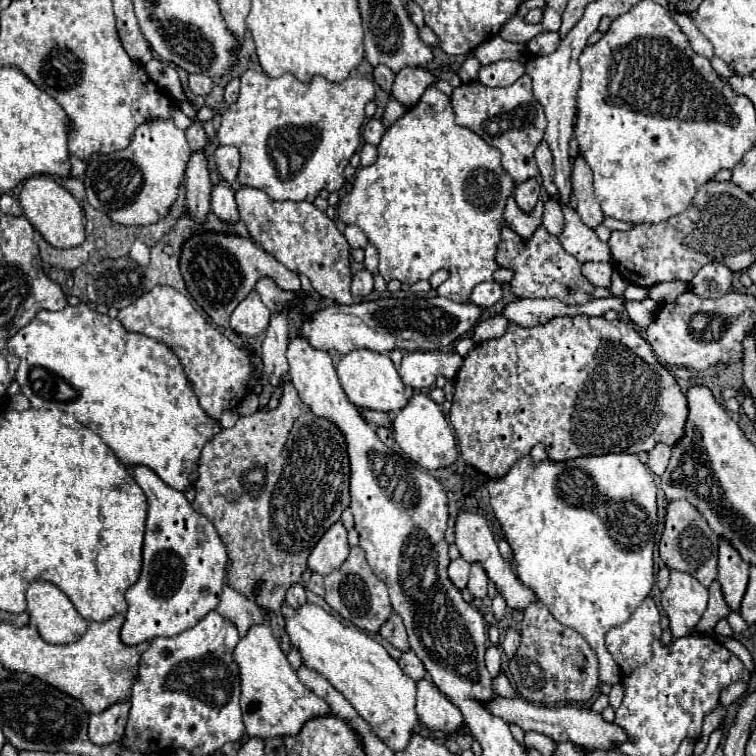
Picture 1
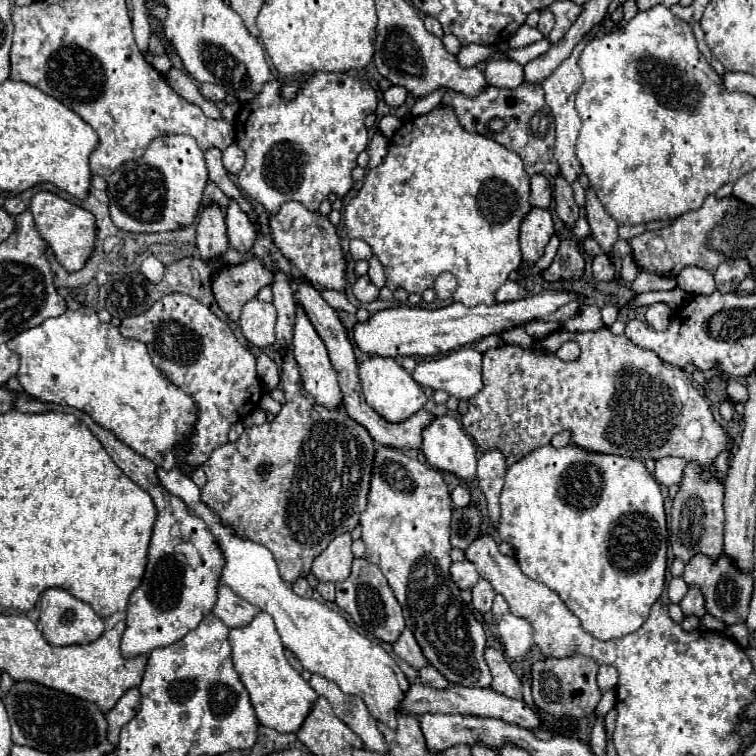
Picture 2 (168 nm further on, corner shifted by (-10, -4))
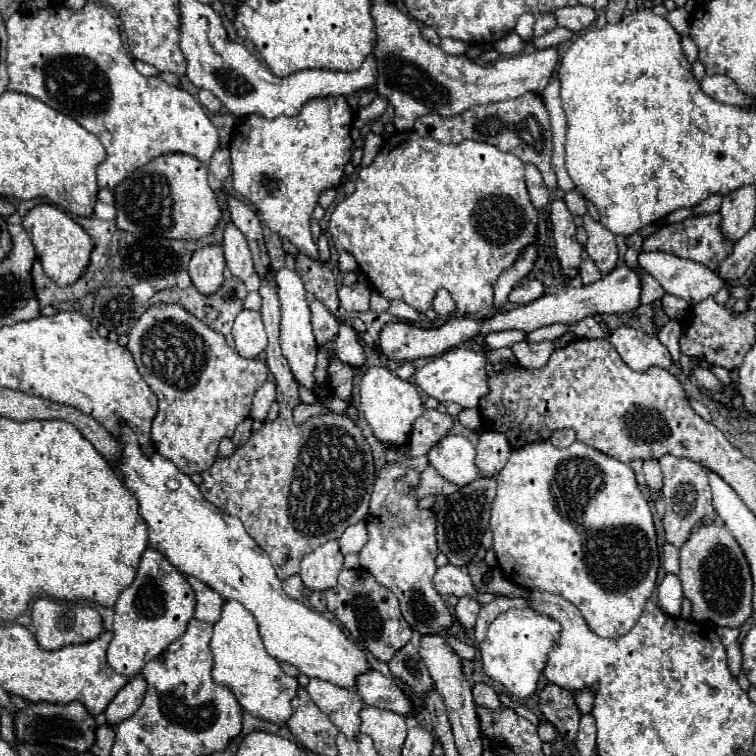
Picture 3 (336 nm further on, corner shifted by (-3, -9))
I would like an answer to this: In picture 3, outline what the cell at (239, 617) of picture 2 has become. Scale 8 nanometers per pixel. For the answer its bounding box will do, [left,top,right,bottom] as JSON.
[186,577,224,623]

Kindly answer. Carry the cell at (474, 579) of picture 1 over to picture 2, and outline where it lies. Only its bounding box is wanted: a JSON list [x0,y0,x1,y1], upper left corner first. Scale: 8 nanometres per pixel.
[473,578,495,614]

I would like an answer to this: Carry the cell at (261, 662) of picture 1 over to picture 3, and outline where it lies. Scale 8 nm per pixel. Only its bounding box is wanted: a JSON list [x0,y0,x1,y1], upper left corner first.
[210,599,298,725]

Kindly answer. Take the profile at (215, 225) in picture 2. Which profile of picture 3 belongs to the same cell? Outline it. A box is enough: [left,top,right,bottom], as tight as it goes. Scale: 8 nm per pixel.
[188,245,226,295]

